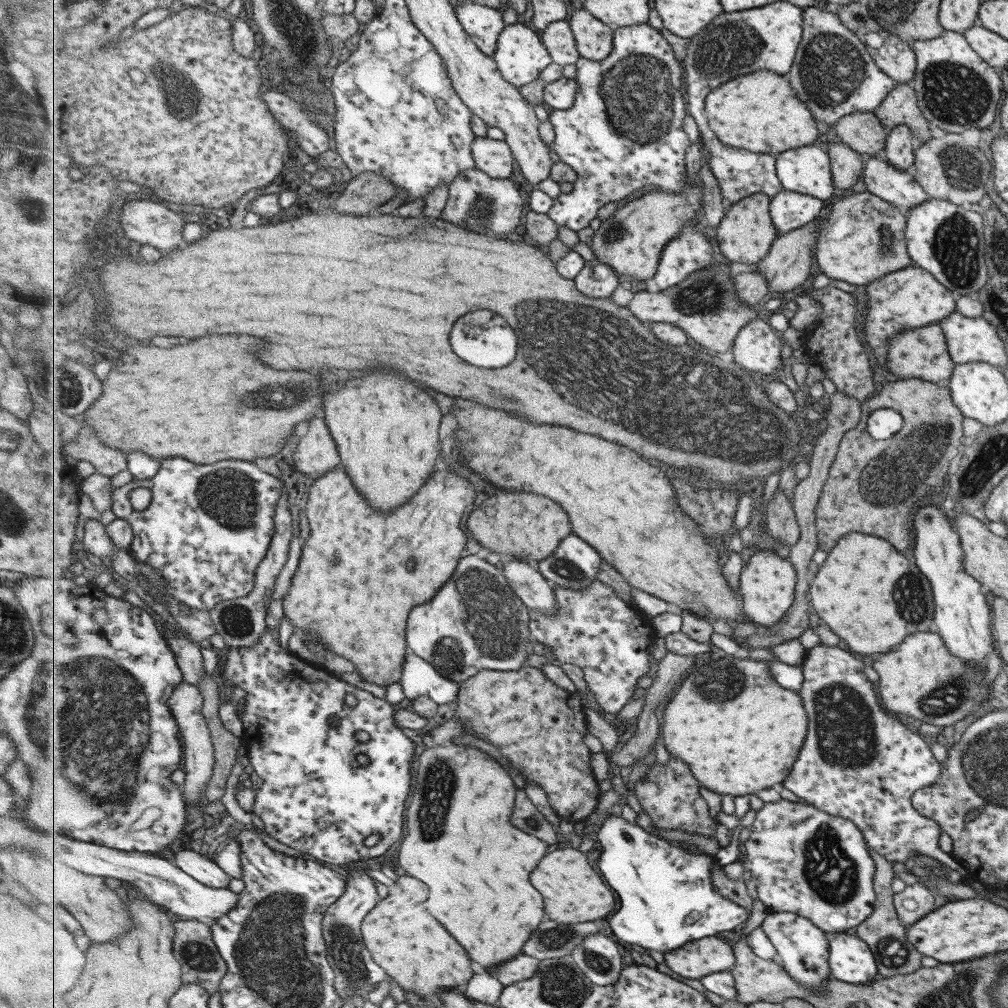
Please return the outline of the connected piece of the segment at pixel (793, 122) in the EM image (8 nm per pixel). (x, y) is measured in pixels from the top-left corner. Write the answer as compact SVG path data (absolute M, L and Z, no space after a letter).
M758 70L719 86L719 90L707 98L707 116L723 144L751 150L751 153L773 152L773 156L777 156L787 150L812 145L817 136L807 104L799 100L787 78L769 70Z

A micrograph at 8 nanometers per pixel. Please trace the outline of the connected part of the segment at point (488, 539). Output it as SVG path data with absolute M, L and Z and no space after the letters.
M505 492L485 500L468 519L468 529L483 547L503 552L499 556L522 558L535 565L551 556L564 538L574 534L566 508L547 496L527 492Z

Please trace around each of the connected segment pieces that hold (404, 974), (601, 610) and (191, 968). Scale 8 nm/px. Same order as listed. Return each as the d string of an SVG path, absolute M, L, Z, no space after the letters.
M409 874L398 877L394 885L390 887L389 896L382 901L366 916L362 922L363 934L367 938L366 945L371 946L371 954L379 966L382 966L389 977L395 978L399 986L405 991L418 994L424 1000L434 1001L441 991L452 988L465 988L465 985L473 978L471 958L467 950L441 926L437 918L433 918L425 902L429 898L429 886Z
M597 580L581 590L554 586L558 602L557 616L547 616L543 611L531 610L531 633L539 643L546 646L549 657L555 663L575 664L582 669L589 694L607 712L617 715L635 696L639 678L651 670L651 653L657 640L651 628L651 616L632 607L620 594L607 583Z
M189 918L185 921L175 921L174 925L178 930L174 938L174 950L182 963L182 981L184 984L200 984L209 991L209 994L215 994L220 990L221 981L227 974L228 964L215 944L212 926Z

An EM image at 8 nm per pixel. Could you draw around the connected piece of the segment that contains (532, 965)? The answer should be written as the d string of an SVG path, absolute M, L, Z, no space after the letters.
M522 953L511 960L498 964L495 968L487 970L487 972L491 976L498 978L503 983L503 986L511 986L516 982L533 978L541 961L538 958Z

